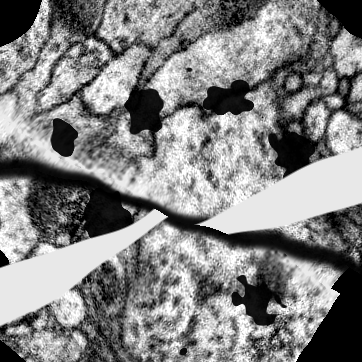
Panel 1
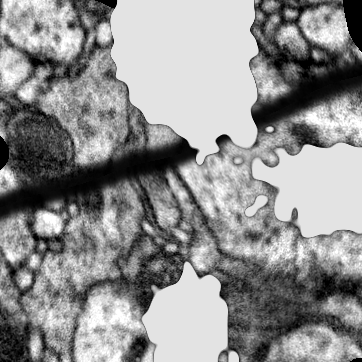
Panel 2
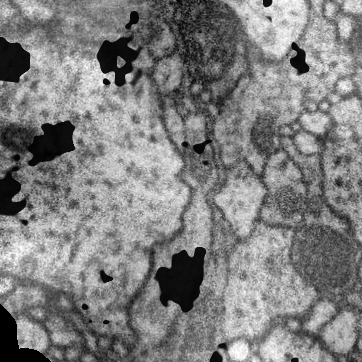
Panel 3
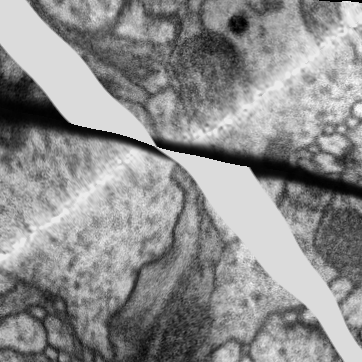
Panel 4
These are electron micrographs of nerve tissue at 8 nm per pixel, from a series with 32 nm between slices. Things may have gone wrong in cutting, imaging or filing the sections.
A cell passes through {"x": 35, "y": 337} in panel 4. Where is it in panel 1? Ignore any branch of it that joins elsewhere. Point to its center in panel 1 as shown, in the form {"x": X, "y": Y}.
{"x": 346, "y": 138}

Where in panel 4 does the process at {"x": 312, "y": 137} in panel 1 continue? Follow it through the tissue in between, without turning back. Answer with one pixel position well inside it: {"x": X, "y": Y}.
{"x": 60, "y": 335}

